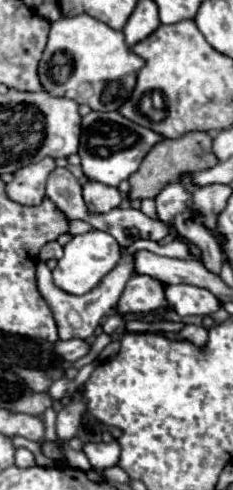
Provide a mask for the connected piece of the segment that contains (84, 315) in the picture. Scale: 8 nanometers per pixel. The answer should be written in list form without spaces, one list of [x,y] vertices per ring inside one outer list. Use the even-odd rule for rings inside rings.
[[[123,252],[119,264],[91,292],[87,292],[83,296],[73,296],[73,294],[63,292],[61,288],[57,288],[53,284],[53,278],[51,278],[45,262],[39,262],[37,264],[37,286],[39,286],[39,292],[45,296],[47,304],[53,308],[55,322],[57,322],[57,328],[59,328],[59,338],[61,340],[71,340],[71,338],[87,340],[87,338],[91,338],[95,328],[101,324],[101,318],[107,316],[115,308],[127,280],[133,276],[133,268],[135,268],[135,256],[131,252]]]

